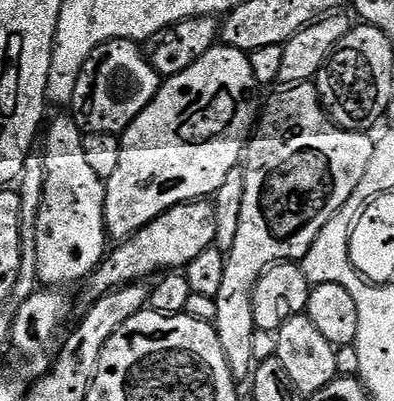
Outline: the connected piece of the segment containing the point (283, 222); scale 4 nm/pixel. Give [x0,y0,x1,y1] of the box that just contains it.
[213,82,375,383]

